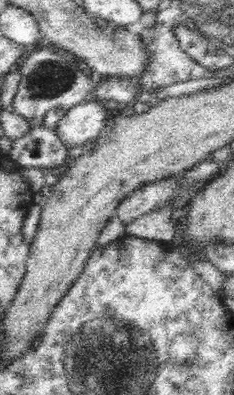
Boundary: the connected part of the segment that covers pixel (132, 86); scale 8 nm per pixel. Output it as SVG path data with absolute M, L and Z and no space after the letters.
M103 77L94 90L95 98L105 99L111 106L123 106L137 95L138 82L132 78Z

